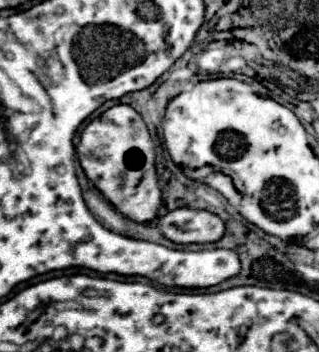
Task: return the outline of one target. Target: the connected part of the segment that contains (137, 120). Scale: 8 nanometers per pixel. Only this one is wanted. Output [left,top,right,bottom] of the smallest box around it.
[77,105,161,223]

